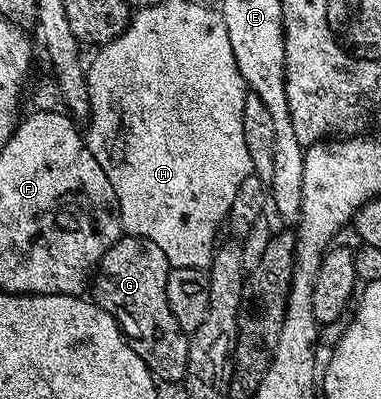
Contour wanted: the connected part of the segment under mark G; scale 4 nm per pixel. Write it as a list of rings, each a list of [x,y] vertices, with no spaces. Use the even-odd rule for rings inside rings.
[[[122,237],[117,241],[121,246],[117,243],[111,244],[111,248],[107,248],[92,275],[92,301],[102,306],[120,324],[122,332],[141,351],[141,357],[154,375],[165,380],[184,379],[189,355],[189,338],[184,333],[177,338],[169,338],[169,334],[165,334],[165,346],[169,346],[173,354],[161,354],[161,350],[157,350],[157,338],[161,338],[161,334],[149,334],[149,326],[169,326],[169,330],[181,330],[171,312],[165,291],[171,269],[167,256],[163,256],[163,248],[159,248],[146,238],[129,242],[129,246],[125,246]],[[169,366],[173,366],[173,370],[169,370]]]

